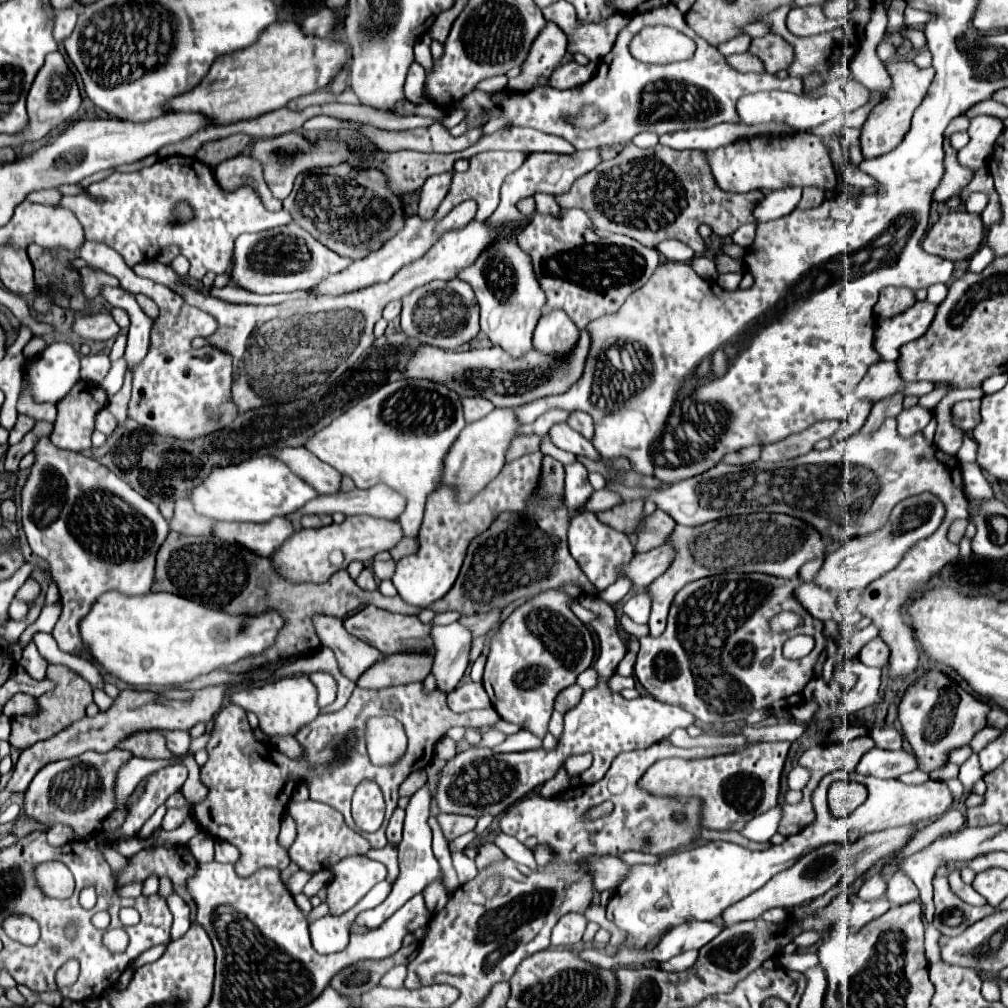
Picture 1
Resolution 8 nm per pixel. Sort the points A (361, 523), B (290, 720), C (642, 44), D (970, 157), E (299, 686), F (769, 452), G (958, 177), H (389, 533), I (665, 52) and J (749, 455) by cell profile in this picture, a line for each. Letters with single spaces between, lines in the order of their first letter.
A H
B E
C I
D
F
G
J

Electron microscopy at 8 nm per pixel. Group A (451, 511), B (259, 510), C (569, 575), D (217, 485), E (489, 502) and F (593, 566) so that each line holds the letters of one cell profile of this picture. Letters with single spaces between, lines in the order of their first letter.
A E
B D
C
F

